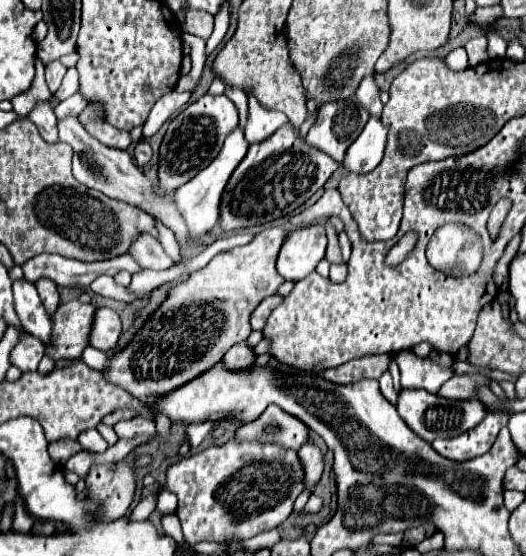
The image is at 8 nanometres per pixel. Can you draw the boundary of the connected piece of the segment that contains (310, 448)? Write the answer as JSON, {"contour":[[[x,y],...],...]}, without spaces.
{"contour":[[[309,440],[309,442],[305,442],[305,446],[301,446],[299,458],[305,466],[305,484],[307,484],[307,488],[313,488],[323,474],[323,466],[325,466],[323,454],[317,448],[317,444],[313,440]]]}

